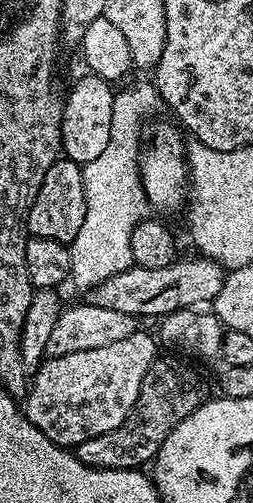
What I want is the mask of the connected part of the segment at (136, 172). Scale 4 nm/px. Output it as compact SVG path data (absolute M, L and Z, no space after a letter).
M149 81L138 82L135 86L123 85L114 95L112 104L112 132L108 145L96 160L82 166L86 215L80 232L76 232L70 248L70 277L83 292L89 292L108 276L124 272L134 265L132 260L132 228L147 217L148 203L142 187L140 173L140 142L142 121L160 106L158 89Z

